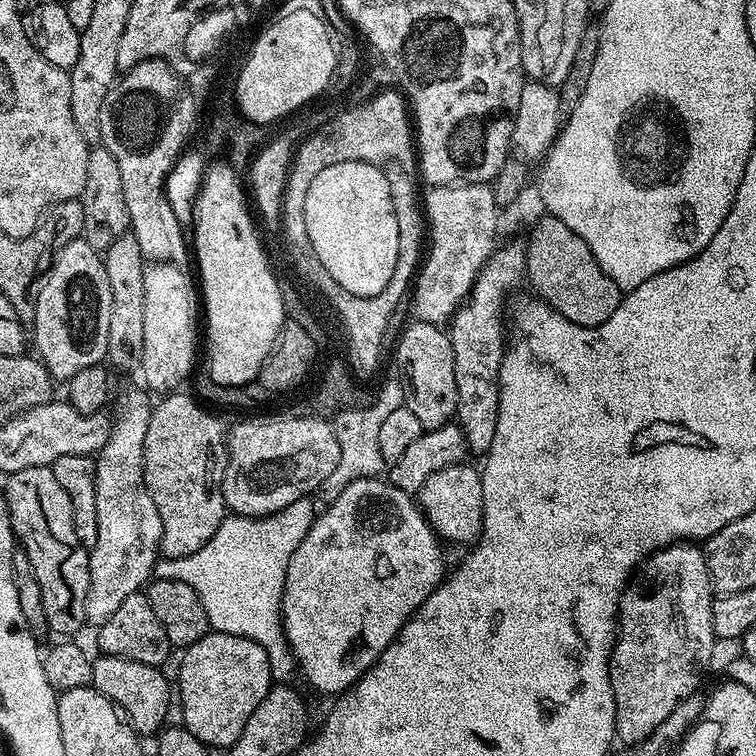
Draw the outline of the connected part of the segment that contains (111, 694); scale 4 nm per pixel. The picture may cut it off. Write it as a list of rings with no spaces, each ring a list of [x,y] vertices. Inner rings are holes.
[[[97,655],[92,661],[91,687],[108,697],[120,709],[125,720],[141,737],[155,737],[165,727],[168,707],[173,707],[174,692],[168,689],[168,680],[155,664],[143,664],[121,656]]]

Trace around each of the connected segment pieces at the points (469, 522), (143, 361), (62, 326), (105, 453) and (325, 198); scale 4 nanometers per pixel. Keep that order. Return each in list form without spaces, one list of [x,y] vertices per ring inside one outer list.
[[[468,462],[451,464],[422,482],[418,493],[420,511],[428,520],[441,541],[453,540],[456,544],[471,545],[479,540],[484,526],[484,503],[482,502],[482,478],[479,467],[471,468]]]
[[[155,262],[149,263],[144,269],[144,291],[143,301],[143,333],[142,333],[142,354],[140,355],[139,367],[144,368],[144,380],[153,388],[154,391],[160,392],[159,394],[168,394],[173,390],[181,387],[180,383],[187,378],[192,372],[192,363],[196,360],[196,312],[198,316],[198,288],[190,277],[184,273],[185,269],[176,264],[158,264]]]
[[[86,239],[71,240],[69,244],[59,245],[51,257],[52,269],[43,277],[35,293],[36,317],[31,321],[30,332],[36,335],[35,355],[48,367],[48,372],[57,381],[66,382],[78,370],[101,363],[108,354],[110,338],[110,278],[106,278],[106,266],[101,253],[90,246]]]
[[[128,392],[120,400],[120,413],[114,416],[112,420],[112,429],[108,432],[106,442],[100,451],[95,453],[96,461],[96,497],[98,498],[98,538],[94,542],[94,546],[88,553],[88,569],[90,570],[90,592],[87,594],[86,616],[85,619],[94,626],[104,624],[114,611],[130,596],[130,594],[139,591],[144,585],[153,579],[156,561],[158,559],[158,549],[160,547],[160,539],[162,538],[162,518],[158,518],[158,508],[154,506],[154,498],[150,498],[148,487],[144,481],[144,443],[146,442],[146,426],[150,422],[150,414],[152,408],[148,400],[140,392]]]
[[[343,160],[322,170],[306,193],[305,224],[318,262],[343,289],[358,296],[373,296],[390,282],[394,262],[398,262],[398,218],[394,214],[390,182],[386,182],[382,169],[361,160]]]

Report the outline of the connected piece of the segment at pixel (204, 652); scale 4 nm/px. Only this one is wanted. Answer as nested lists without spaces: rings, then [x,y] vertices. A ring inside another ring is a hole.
[[[209,631],[208,635],[194,642],[189,648],[183,649],[184,661],[180,664],[180,692],[178,688],[178,708],[183,727],[187,728],[198,742],[202,742],[209,749],[221,748],[227,750],[246,730],[246,722],[250,714],[254,714],[258,702],[266,698],[266,694],[273,686],[272,667],[266,650],[258,642],[250,638],[242,638],[234,634],[222,634]]]

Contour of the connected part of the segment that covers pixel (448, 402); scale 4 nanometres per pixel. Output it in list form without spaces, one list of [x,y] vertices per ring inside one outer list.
[[[412,322],[396,344],[396,364],[404,385],[407,408],[414,412],[424,430],[440,428],[456,415],[458,386],[454,386],[454,350],[443,327]]]

